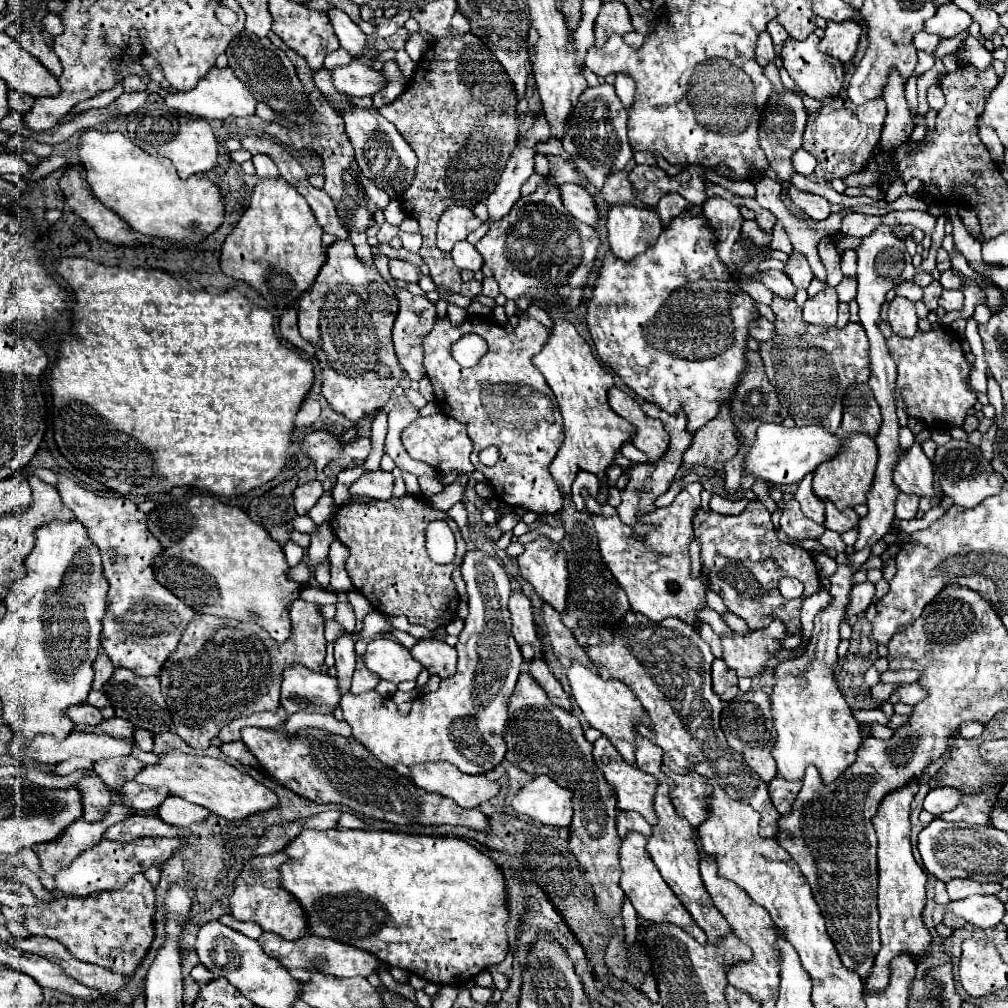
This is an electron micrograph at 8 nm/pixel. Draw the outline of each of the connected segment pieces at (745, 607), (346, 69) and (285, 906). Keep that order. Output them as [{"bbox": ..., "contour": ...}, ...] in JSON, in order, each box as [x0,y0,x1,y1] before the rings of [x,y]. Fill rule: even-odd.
[{"bbox":[694,480,820,634],"contour":[[[756,480],[752,492],[756,494],[758,500],[750,500],[746,510],[738,516],[720,516],[716,512],[710,514],[698,512],[694,516],[694,520],[698,522],[698,526],[694,528],[702,544],[704,574],[712,590],[716,590],[722,596],[728,610],[745,622],[748,621],[750,626],[757,627],[756,630],[767,627],[770,620],[778,618],[784,622],[788,634],[798,634],[800,630],[798,608],[802,606],[802,600],[806,596],[820,590],[818,572],[812,562],[812,556],[806,550],[796,550],[790,544],[778,540],[770,514],[778,510],[778,506],[770,498],[768,484]],[[784,576],[798,578],[804,584],[804,594],[800,598],[786,600],[778,592],[778,580]],[[766,616],[774,616],[774,618],[766,618]]]},{"bbox":[332,60,384,96],"contour":[[[352,60],[346,66],[336,66],[332,70],[332,84],[340,94],[346,96],[372,96],[384,84],[382,72],[372,70],[370,66]]]},{"bbox":[228,852,308,940],"contour":[[[276,852],[272,856],[256,856],[252,858],[252,862],[248,862],[242,872],[238,874],[238,878],[234,880],[234,890],[230,894],[228,900],[228,908],[230,908],[230,916],[242,922],[256,922],[260,924],[262,930],[266,932],[274,932],[286,940],[294,940],[300,936],[308,934],[306,928],[306,918],[302,908],[298,906],[296,898],[286,892],[284,888],[280,888],[280,872],[278,866],[284,862],[284,854]]]}]

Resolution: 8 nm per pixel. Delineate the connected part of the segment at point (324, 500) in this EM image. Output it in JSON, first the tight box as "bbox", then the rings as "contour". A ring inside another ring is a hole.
{"bbox":[308,490,336,524],"contour":[[[330,490],[330,492],[324,492],[324,494],[320,496],[320,500],[316,502],[316,506],[308,512],[308,516],[310,516],[316,524],[328,522],[330,516],[332,516],[334,506],[336,506],[336,502],[334,502],[334,498],[332,498],[332,490]]]}

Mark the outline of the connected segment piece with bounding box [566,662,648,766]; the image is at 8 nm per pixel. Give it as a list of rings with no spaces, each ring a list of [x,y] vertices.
[[[572,662],[570,668],[566,670],[566,674],[568,674],[568,680],[570,680],[572,696],[574,696],[576,704],[580,706],[584,718],[590,722],[590,726],[600,730],[616,746],[616,750],[622,754],[622,758],[628,764],[636,766],[636,760],[634,760],[634,750],[636,750],[634,720],[638,718],[638,720],[642,720],[646,724],[648,718],[644,714],[644,708],[636,700],[634,692],[628,686],[624,686],[624,682],[620,682],[620,680],[614,680],[614,678],[604,680],[604,678],[600,678],[594,670],[582,666],[580,662]]]

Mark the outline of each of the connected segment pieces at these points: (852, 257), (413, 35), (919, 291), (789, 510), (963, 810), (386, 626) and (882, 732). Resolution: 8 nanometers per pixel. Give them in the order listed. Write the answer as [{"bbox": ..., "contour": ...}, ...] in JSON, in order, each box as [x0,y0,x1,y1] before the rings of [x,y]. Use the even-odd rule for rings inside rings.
[{"bbox":[842,250,856,276],"contour":[[[846,250],[842,254],[842,272],[844,276],[856,276],[856,252]]]},{"bbox":[406,32,428,64],"contour":[[[410,32],[410,38],[408,38],[408,42],[406,42],[406,52],[410,54],[410,58],[418,64],[420,62],[420,58],[422,58],[422,54],[424,54],[424,46],[428,46],[424,40],[422,40],[422,36],[418,34],[418,32]]]},{"bbox":[894,281,923,302],"contour":[[[907,281],[894,287],[898,296],[905,297],[912,302],[922,300],[923,288],[915,284],[913,281]]]},{"bbox":[780,498,826,540],"contour":[[[792,498],[784,504],[782,508],[782,518],[780,518],[780,528],[792,536],[792,538],[798,538],[798,540],[804,540],[804,538],[818,538],[826,532],[826,528],[822,524],[816,524],[814,520],[810,520],[808,516],[802,514],[800,510],[800,504]]]},{"bbox":[939,786,998,824],"contour":[[[992,786],[988,790],[982,790],[980,794],[970,794],[962,800],[962,804],[950,812],[944,812],[939,817],[946,821],[964,821],[970,824],[988,824],[986,812],[996,802],[998,790]]]},{"bbox":[362,610,394,640],"contour":[[[372,610],[372,612],[364,618],[362,638],[372,640],[372,638],[376,638],[378,634],[386,636],[386,634],[390,634],[392,630],[394,630],[394,626],[390,624],[390,618],[384,616],[384,614],[380,614],[380,612],[376,612],[376,610]]]},{"bbox":[862,722,892,740],"contour":[[[872,722],[872,724],[862,724],[862,726],[868,726],[870,734],[876,736],[876,738],[886,740],[886,738],[892,736],[892,728],[888,728],[888,726],[882,726],[882,724],[876,724],[876,722]]]}]

